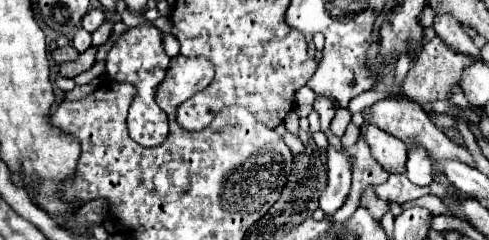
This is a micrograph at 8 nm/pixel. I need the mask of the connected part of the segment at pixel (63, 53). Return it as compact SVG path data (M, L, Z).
M67 45L67 47L55 49L55 51L51 53L51 57L53 57L57 63L67 63L67 61L75 61L75 59L79 57L79 53L77 53L77 49L73 49L71 45Z

